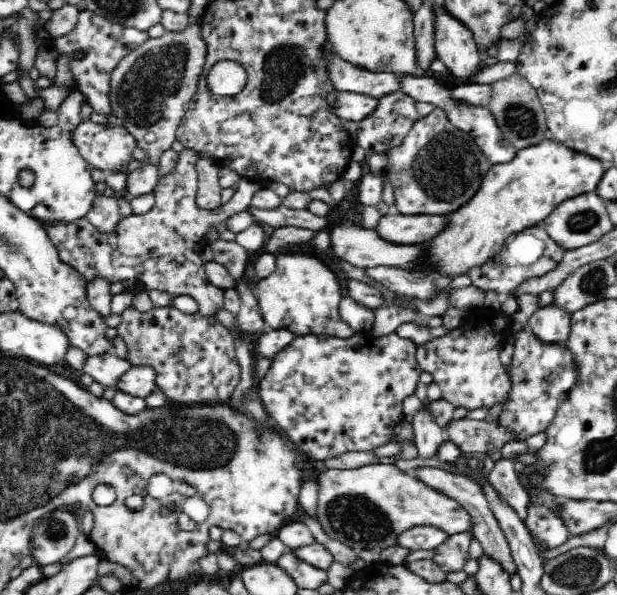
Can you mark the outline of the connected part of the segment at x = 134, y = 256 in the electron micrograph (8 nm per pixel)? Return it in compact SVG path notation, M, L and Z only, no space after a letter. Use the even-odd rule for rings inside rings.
M183 149L179 153L179 157L174 173L160 177L159 182L155 185L152 191L155 194L154 207L148 213L142 215L132 213L128 217L121 218L114 225L114 229L108 233L96 228L86 217L72 220L70 223L59 219L58 221L46 221L45 219L37 219L37 217L34 217L34 220L38 220L42 224L42 228L46 230L48 240L54 244L54 249L58 252L62 263L74 268L74 271L78 272L78 276L82 276L82 280L86 280L86 283L98 278L110 282L110 285L116 281L130 281L130 285L135 285L135 289L136 286L144 285L147 290L158 289L158 291L165 291L173 297L190 295L198 303L199 312L203 316L214 316L216 309L224 306L224 297L223 291L208 281L205 262L200 258L201 252L207 244L204 237L206 229L212 229L223 221L226 222L235 213L246 210L262 184L243 177L238 181L238 188L227 203L216 207L216 209L200 209L196 206L195 200L198 183L195 165L202 158L196 153L192 153L190 149Z

